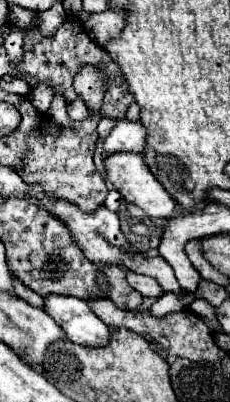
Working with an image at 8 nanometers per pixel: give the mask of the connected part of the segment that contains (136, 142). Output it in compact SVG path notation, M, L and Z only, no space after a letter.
M127 119L119 121L109 137L103 141L103 159L113 153L143 153L145 127Z

